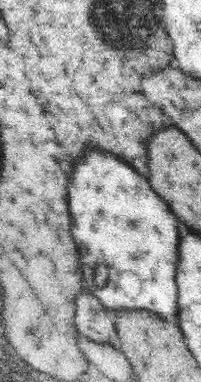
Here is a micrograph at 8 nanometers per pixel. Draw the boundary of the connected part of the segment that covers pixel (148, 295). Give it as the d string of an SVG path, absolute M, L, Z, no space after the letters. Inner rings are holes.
M88 152L74 168L68 196L72 234L84 262L84 288L116 315L120 311L149 311L164 321L176 318L179 296L174 280L179 267L178 218L152 190L150 182L112 154ZM100 266L110 268L110 278L106 278L104 286L94 282Z

